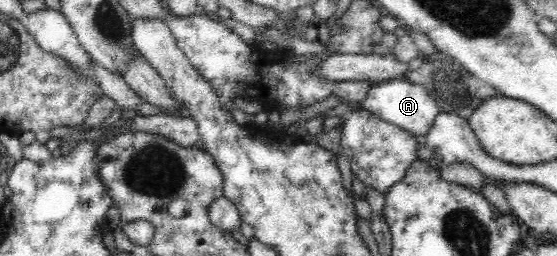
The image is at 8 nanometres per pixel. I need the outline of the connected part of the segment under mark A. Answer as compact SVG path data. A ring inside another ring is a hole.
M391 79L373 84L366 97L357 103L358 107L376 114L384 121L397 125L416 136L426 136L435 117L441 112L437 103L421 85L406 79Z

